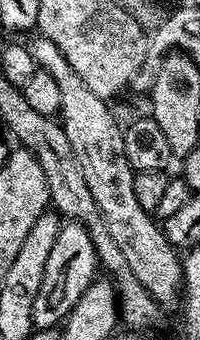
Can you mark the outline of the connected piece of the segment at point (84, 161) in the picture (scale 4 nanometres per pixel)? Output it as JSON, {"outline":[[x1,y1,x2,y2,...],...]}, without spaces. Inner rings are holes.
{"outline":[[44,37,37,38,29,40,30,52,38,68,51,74,60,88,60,109,58,110,60,122,64,133,68,133,72,153,76,153,81,172,84,173,89,192,92,193,92,198,96,201,96,208,99,209,100,215,104,219,109,236,116,243,116,249,120,249,124,253,125,260,128,261,128,266,136,275,137,280,144,285,144,289,157,303,161,305,177,304,184,290,182,286,183,260,174,244,168,241,166,232,160,226,158,219,151,212,142,208,140,201,136,201,136,189,134,188,136,172,132,169,132,165,128,165,128,156,124,153,123,128,120,123,118,127,117,121,114,120,114,115,110,112,111,104,107,100,101,99,96,93,92,93,92,89,80,78,80,73,76,73,76,69,72,69,72,65,68,65,68,57,64,57,60,53,60,49,56,49,56,45,52,45,52,41,48,41]]}

